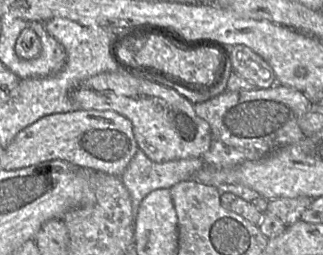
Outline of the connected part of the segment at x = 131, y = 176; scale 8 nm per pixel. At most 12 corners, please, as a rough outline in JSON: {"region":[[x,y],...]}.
{"region":[[138,149],[120,176],[133,227],[150,192],[194,179],[202,158],[155,163]]}

